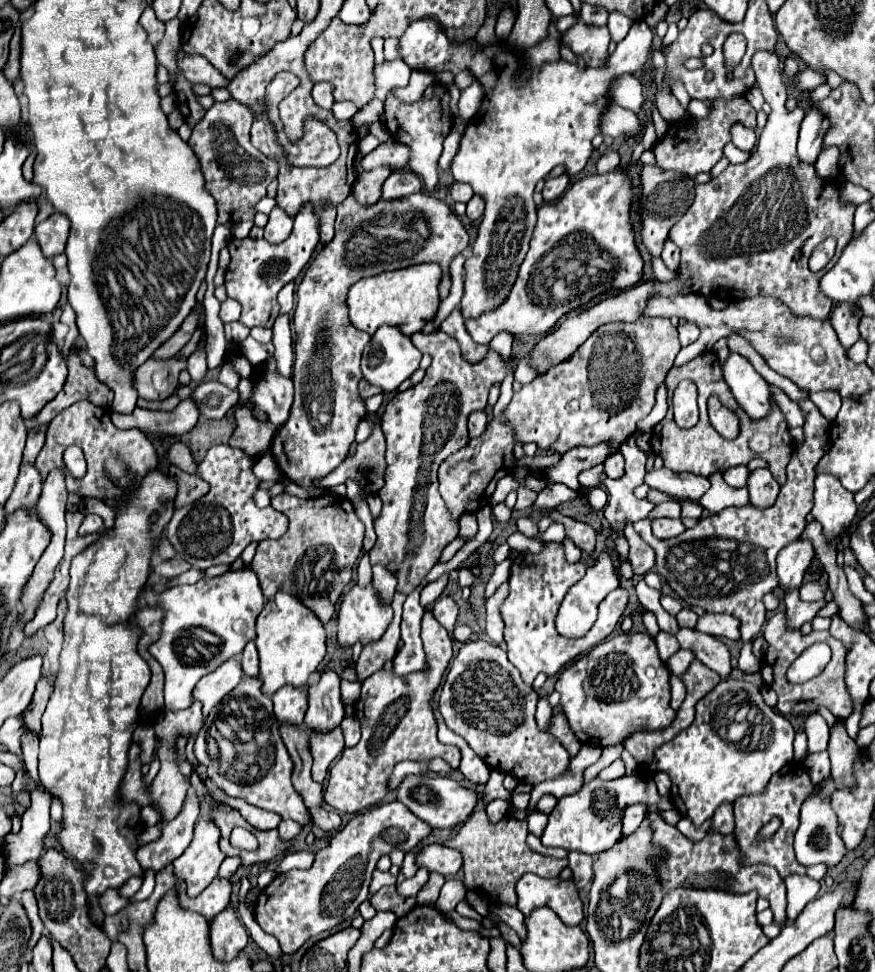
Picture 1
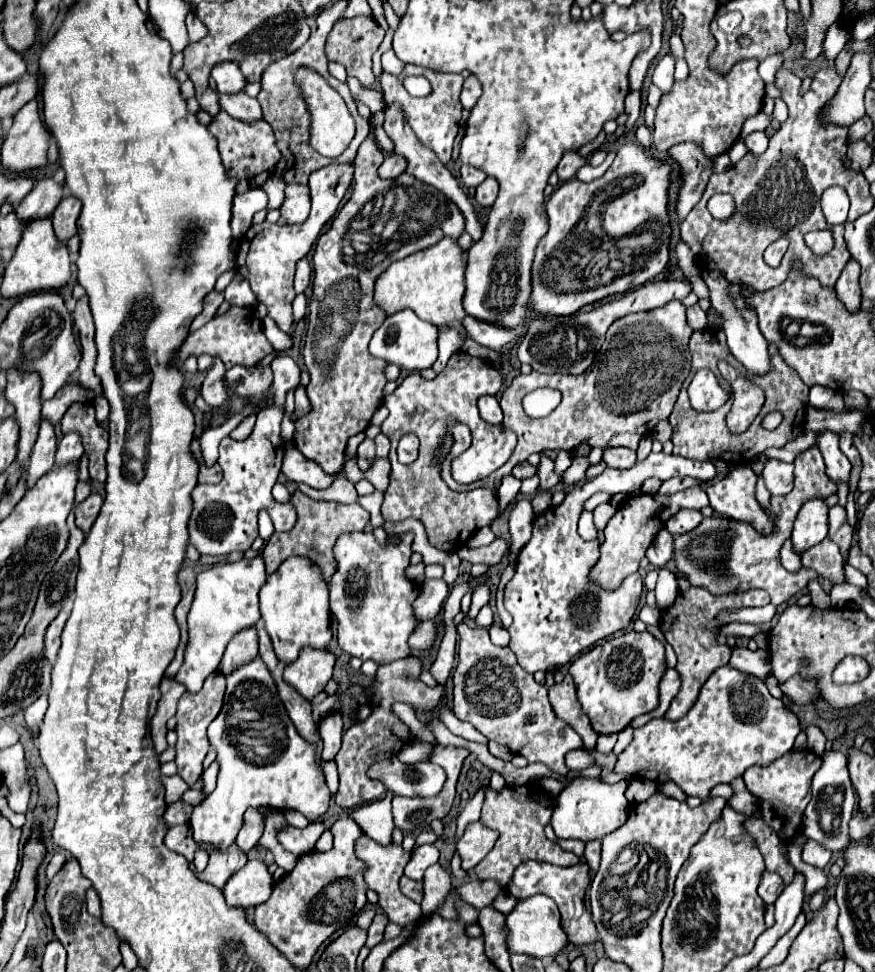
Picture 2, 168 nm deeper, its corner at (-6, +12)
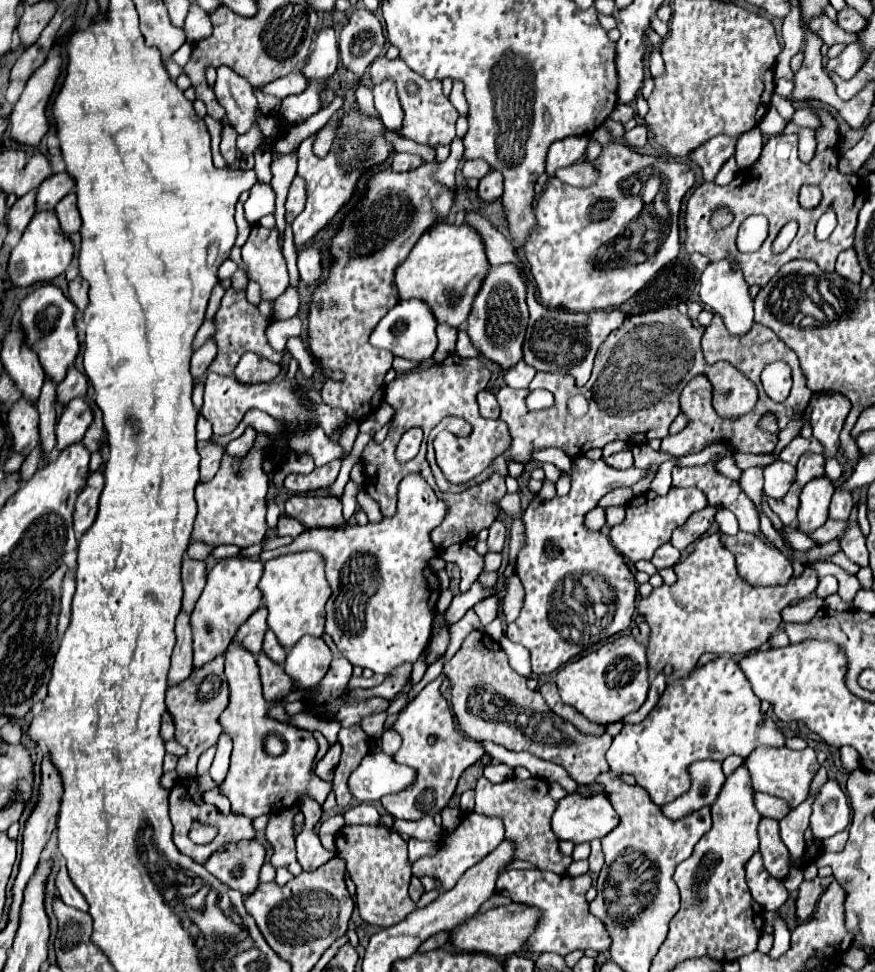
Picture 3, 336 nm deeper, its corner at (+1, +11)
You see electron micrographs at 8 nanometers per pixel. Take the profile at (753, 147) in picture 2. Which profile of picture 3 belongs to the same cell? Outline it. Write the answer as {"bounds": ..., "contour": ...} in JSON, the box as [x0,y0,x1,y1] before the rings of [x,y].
{"bounds":[735,128,763,170],"contour":[[[753,128],[749,132],[745,132],[739,142],[737,142],[737,152],[735,152],[735,160],[737,160],[737,166],[741,170],[749,168],[761,154],[761,148],[763,148],[763,142],[761,142],[761,130],[759,128]]]}

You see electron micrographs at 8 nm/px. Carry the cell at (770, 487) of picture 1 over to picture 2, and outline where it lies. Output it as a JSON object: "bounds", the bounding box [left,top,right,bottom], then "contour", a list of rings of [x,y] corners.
{"bounds":[762,459,794,495],"contour":[[[768,459],[762,471],[762,479],[772,495],[786,495],[792,491],[794,465],[782,463],[778,459]]]}

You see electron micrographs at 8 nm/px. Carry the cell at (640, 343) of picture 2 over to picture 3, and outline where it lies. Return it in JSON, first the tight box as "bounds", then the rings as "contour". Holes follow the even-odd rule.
{"bounds":[427,308,757,493],"contour":[[[659,308],[645,314],[627,316],[625,322],[617,330],[613,330],[601,344],[595,356],[593,374],[583,388],[575,384],[573,376],[557,376],[549,372],[539,372],[525,390],[503,386],[497,394],[497,400],[501,406],[501,420],[509,426],[511,446],[503,454],[499,454],[486,470],[466,484],[451,484],[445,480],[435,462],[433,440],[441,430],[449,430],[457,436],[467,436],[471,432],[471,426],[461,418],[441,420],[427,440],[427,460],[439,488],[443,492],[459,493],[485,481],[493,472],[501,472],[503,476],[507,476],[507,460],[527,462],[531,460],[533,448],[555,446],[567,456],[579,456],[591,448],[603,448],[613,440],[625,440],[627,444],[645,444],[651,440],[653,434],[655,438],[665,438],[669,436],[671,422],[681,414],[681,390],[695,376],[707,376],[713,384],[715,410],[719,416],[737,418],[747,414],[757,402],[757,388],[727,361],[705,364],[701,352],[703,332],[705,328],[697,320],[691,320],[677,308]],[[537,388],[549,390],[555,396],[555,402],[547,410],[531,412],[525,406],[525,398]],[[575,394],[585,394],[585,398],[589,400],[589,410],[583,418],[573,418],[567,410],[567,400]]]}

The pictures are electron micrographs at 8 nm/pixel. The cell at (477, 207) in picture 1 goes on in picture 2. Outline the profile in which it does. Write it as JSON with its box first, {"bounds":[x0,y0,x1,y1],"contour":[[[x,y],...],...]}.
{"bounds":[476,177,498,207],"contour":[[[486,177],[478,187],[476,187],[476,203],[482,205],[482,207],[490,207],[494,201],[496,201],[496,195],[498,195],[498,181],[492,179],[492,177]]]}

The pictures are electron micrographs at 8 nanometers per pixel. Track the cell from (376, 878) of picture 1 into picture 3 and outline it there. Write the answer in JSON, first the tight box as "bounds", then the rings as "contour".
{"bounds":[335,824,415,928],"contour":[[[363,824],[363,826],[343,826],[335,836],[337,856],[345,860],[347,872],[357,886],[357,908],[367,924],[381,928],[401,922],[407,914],[415,910],[415,902],[409,898],[411,864],[407,858],[407,842],[383,824]]]}

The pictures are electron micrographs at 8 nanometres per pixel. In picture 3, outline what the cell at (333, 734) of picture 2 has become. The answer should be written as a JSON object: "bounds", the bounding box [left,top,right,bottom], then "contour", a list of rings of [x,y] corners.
{"bounds":[315,744,341,782],"contour":[[[339,744],[331,746],[329,752],[323,756],[323,760],[317,764],[315,774],[317,774],[321,780],[325,780],[325,782],[333,782],[333,772],[335,772],[335,768],[337,768],[337,764],[339,764],[339,756],[341,756],[341,746],[339,746]]]}

